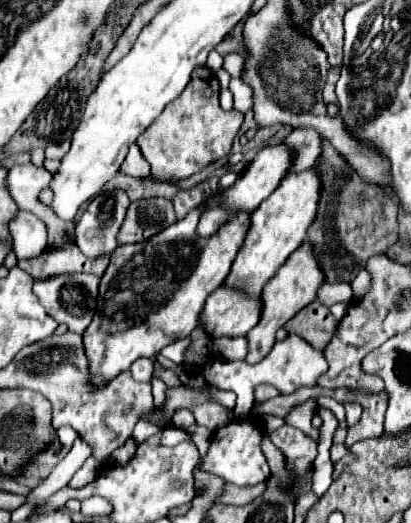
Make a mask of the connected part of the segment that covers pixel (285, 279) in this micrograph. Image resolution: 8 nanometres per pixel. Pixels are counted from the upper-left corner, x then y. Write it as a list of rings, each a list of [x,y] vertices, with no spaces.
[[[306,240],[296,252],[290,254],[284,266],[276,272],[276,276],[272,276],[272,280],[268,280],[268,284],[262,290],[262,300],[264,300],[262,316],[260,322],[248,332],[248,344],[250,344],[246,356],[248,364],[260,362],[272,350],[272,344],[276,342],[274,338],[276,330],[282,328],[300,308],[316,300],[316,290],[320,288],[322,282],[324,282],[324,272],[320,272],[320,264],[316,264],[316,256],[312,256],[312,244],[308,244]]]

